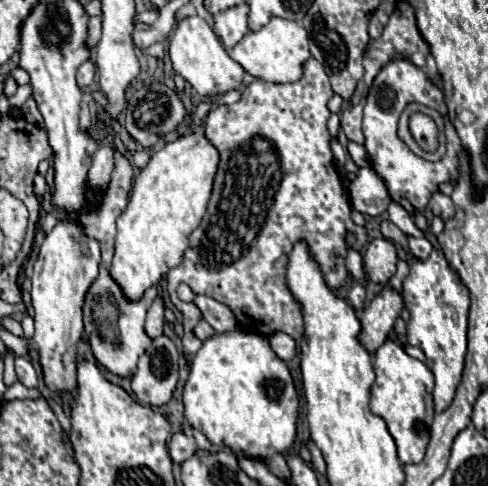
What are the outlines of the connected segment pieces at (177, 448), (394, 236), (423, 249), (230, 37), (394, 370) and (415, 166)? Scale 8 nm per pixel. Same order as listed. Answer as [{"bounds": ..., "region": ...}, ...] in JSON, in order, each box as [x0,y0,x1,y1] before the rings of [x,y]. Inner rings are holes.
[{"bounds":[169,432,199,464],"region":[[[175,432],[169,440],[169,456],[175,464],[183,464],[187,458],[195,456],[199,450],[197,442],[189,436],[185,436],[183,432]]]},{"bounds":[381,220,407,250],"region":[[[383,220],[383,222],[381,222],[381,234],[383,234],[385,238],[389,238],[391,242],[399,242],[399,244],[407,250],[407,244],[405,244],[405,242],[407,242],[407,236],[405,236],[395,224],[391,224],[389,220]]]},{"bounds":[409,236,433,260],"region":[[[409,236],[409,248],[411,248],[413,256],[419,256],[419,260],[425,260],[433,250],[433,246],[427,238],[413,238],[413,236]]]},{"bounds":[213,4,247,50],"region":[[[239,4],[239,8],[229,8],[227,12],[219,12],[213,16],[213,30],[223,42],[225,50],[231,50],[247,32],[247,4]]]},{"bounds":[371,340,434,464],"region":[[[387,340],[375,352],[375,382],[371,386],[371,412],[387,422],[387,428],[397,444],[397,454],[401,464],[421,462],[425,448],[429,444],[431,422],[433,422],[434,388],[433,372],[419,360],[411,358],[393,340]]]},{"bounds":[363,58,461,216],"region":[[[405,58],[393,60],[391,64],[387,64],[387,68],[381,68],[379,76],[373,80],[373,86],[367,96],[367,104],[363,108],[363,136],[365,136],[363,146],[367,150],[371,168],[385,182],[391,200],[401,204],[411,216],[423,214],[427,210],[429,196],[437,190],[439,184],[447,182],[449,178],[457,178],[457,156],[461,152],[461,140],[447,116],[447,104],[445,104],[443,90],[437,88],[421,68],[413,66]],[[411,102],[417,102],[417,104],[437,110],[445,120],[447,154],[437,162],[427,162],[427,160],[415,156],[407,148],[407,144],[397,136],[399,116]]]}]

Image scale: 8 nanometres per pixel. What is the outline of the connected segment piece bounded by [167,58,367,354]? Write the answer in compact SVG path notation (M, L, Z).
M309 58L307 64L305 64L305 72L303 72L303 78L295 84L267 84L263 80L255 80L251 82L249 86L243 88L241 92L241 100L235 102L235 104L229 104L229 106L217 106L209 112L207 116L207 122L205 122L205 136L207 140L217 148L219 152L219 170L217 170L217 176L215 176L215 182L213 182L213 194L211 194L211 200L207 204L207 212L201 220L201 224L191 232L191 244L183 256L183 262L181 266L177 268L171 268L169 274L167 274L167 292L169 292L169 298L171 302L175 302L175 308L183 314L183 326L185 326L185 336L183 336L183 354L195 354L199 348L201 348L201 342L193 336L193 326L201 320L201 312L195 308L195 304L187 304L187 302L181 302L175 294L177 286L181 282L185 282L195 294L205 294L205 296L211 296L219 302L223 302L225 306L229 306L233 310L233 316L237 320L237 326L243 330L243 332L249 332L249 334L257 334L257 336L273 336L275 332L285 332L289 334L293 340L299 340L301 334L303 334L303 320L301 320L301 312L299 312L299 306L295 304L291 292L287 292L287 284L283 280L283 272L285 272L285 266L287 266L287 252L291 252L295 240L299 238L307 238L307 244L311 248L311 254L315 256L315 260L319 260L319 266L323 268L323 274L325 274L325 280L329 284L329 288L339 288L347 282L349 278L349 272L345 268L345 256L347 256L347 242L345 242L345 236L347 234L353 234L355 236L355 244L353 248L359 250L359 242L367 242L367 232L365 228L361 226L355 226L353 220L351 220L351 202L349 202L349 196L347 196L347 188L345 184L341 182L339 178L339 172L337 172L337 166L335 166L335 158L331 154L331 148L329 148L329 130L327 130L327 120L331 116L329 108L327 108L327 102L329 98L333 96L333 90L331 90L331 84L329 84L329 78L323 70L323 64L319 64L315 58Z

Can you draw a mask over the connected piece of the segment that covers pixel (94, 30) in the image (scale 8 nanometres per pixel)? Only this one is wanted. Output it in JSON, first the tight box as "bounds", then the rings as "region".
{"bounds":[87,16,101,48],"region":[[[93,16],[89,18],[89,30],[87,30],[87,48],[95,48],[101,36],[101,18]]]}

